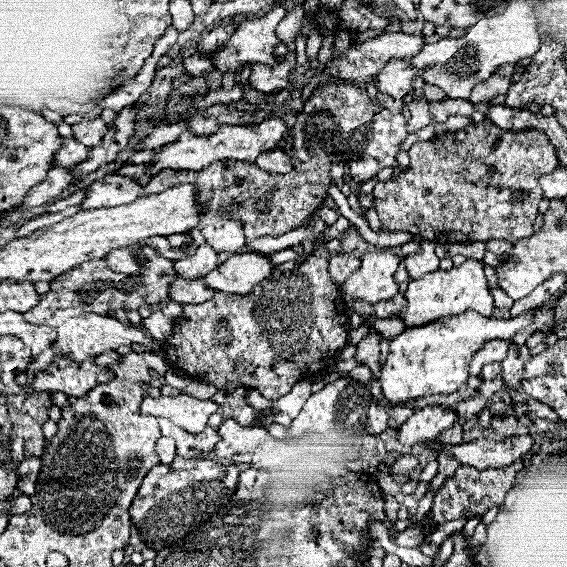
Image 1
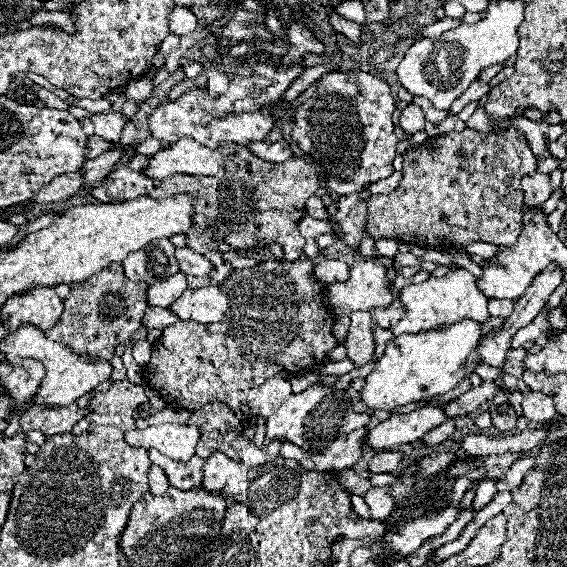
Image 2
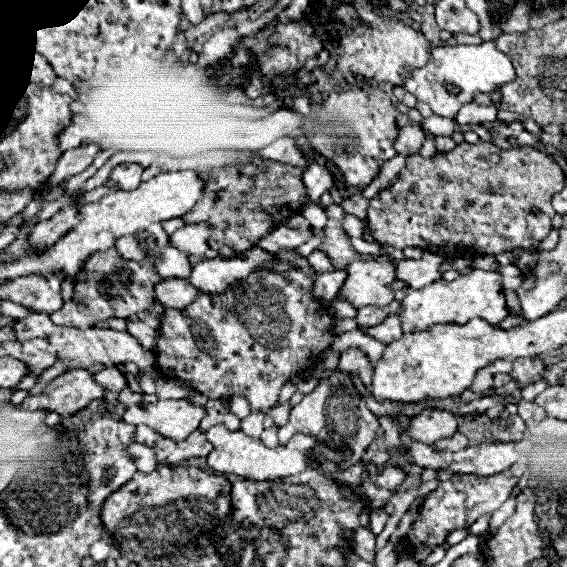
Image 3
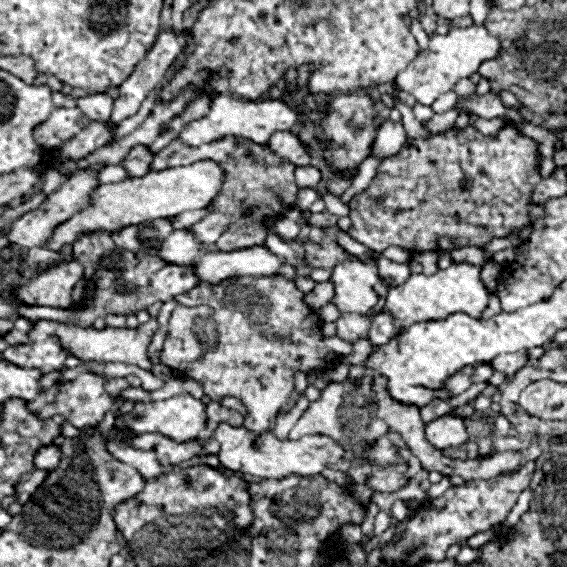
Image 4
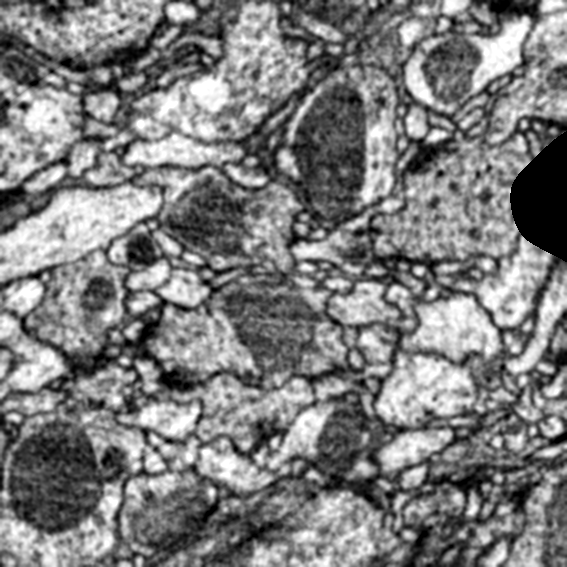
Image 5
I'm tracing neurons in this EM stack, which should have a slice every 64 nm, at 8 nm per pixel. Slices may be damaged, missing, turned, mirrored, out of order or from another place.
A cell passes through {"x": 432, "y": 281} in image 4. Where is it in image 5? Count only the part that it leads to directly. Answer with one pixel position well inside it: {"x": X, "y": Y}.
{"x": 451, "y": 329}

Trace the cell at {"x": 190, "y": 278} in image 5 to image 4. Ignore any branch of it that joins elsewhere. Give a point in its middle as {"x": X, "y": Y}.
{"x": 213, "y": 268}

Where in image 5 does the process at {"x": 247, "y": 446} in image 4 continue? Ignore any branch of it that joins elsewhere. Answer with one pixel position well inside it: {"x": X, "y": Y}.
{"x": 220, "y": 462}

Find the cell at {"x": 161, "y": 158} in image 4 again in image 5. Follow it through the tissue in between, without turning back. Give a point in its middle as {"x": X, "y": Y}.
{"x": 227, "y": 228}

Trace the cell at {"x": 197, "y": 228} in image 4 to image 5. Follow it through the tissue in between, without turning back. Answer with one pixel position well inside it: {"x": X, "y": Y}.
{"x": 169, "y": 245}

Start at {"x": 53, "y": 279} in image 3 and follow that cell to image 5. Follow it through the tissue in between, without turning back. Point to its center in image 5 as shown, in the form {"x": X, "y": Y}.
{"x": 21, "y": 297}

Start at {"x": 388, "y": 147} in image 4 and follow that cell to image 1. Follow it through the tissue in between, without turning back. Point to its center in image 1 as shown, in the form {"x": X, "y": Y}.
{"x": 421, "y": 113}

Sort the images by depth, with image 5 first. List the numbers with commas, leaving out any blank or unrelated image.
5, 2, 1, 3, 4

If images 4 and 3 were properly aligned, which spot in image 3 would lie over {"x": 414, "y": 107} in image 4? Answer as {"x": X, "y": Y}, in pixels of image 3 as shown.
{"x": 428, "y": 114}

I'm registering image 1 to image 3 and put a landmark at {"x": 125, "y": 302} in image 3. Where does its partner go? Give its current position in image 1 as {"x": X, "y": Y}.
{"x": 141, "y": 289}

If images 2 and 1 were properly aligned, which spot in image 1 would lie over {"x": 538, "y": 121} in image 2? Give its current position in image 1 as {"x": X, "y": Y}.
{"x": 558, "y": 118}

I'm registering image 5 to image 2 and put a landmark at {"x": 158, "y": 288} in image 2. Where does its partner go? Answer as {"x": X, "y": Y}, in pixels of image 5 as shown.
{"x": 147, "y": 269}

